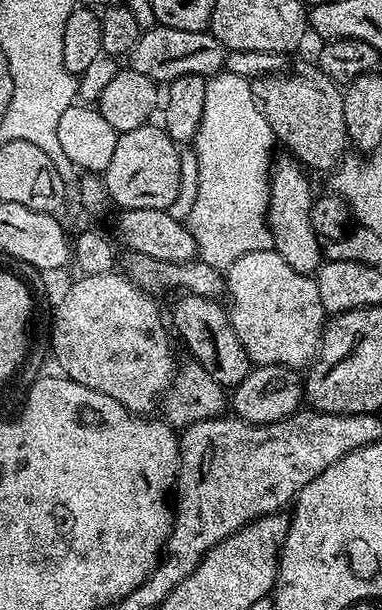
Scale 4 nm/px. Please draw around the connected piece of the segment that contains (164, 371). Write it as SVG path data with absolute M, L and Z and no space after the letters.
M114 270L107 274L91 274L90 276L82 275L81 280L77 280L65 293L61 296L61 301L57 304L57 309L53 312L53 350L51 346L51 356L57 359L57 364L62 373L68 376L70 380L79 382L79 386L87 386L91 390L99 390L99 394L107 394L107 398L115 398L115 402L119 402L119 406L123 406L128 412L134 416L148 417L150 414L158 411L162 396L173 385L173 377L179 367L179 360L173 357L173 344L169 341L171 337L170 329L161 321L161 312L157 309L157 304L152 295L141 289L141 287L132 280L128 275L119 274L120 271Z

